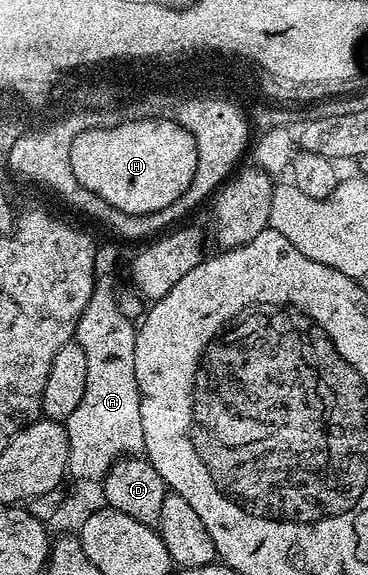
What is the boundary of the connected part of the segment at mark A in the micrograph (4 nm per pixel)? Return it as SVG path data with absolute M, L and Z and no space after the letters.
M98 281L86 309L76 324L74 340L86 354L85 394L77 410L64 423L68 435L68 473L75 480L103 480L109 467L122 456L139 454L144 450L142 435L141 395L134 374L134 343L136 330L133 320L123 315L118 295L110 283Z

